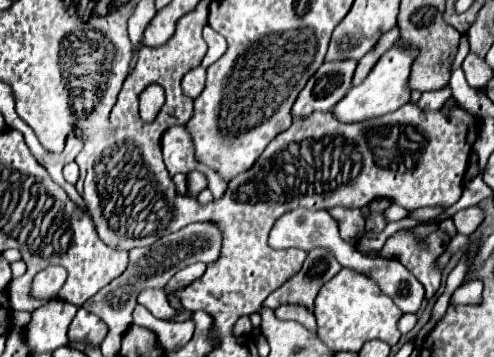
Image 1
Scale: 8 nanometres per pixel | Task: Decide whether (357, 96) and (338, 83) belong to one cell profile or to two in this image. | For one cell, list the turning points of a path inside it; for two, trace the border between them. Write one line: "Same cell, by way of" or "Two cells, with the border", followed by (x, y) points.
Two cells, with the border (331, 112), (334, 105), (346, 95), (351, 87)

